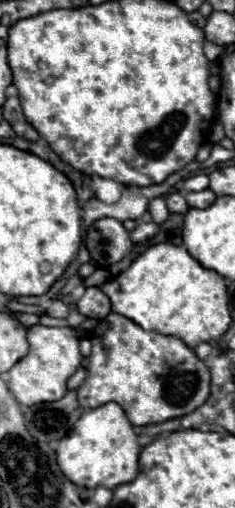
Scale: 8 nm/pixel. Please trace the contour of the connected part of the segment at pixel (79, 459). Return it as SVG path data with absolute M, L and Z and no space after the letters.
M108 402L82 414L72 432L58 442L56 460L64 476L82 488L116 488L132 482L138 474L140 446L136 444L136 432L128 422L124 410L116 402Z

